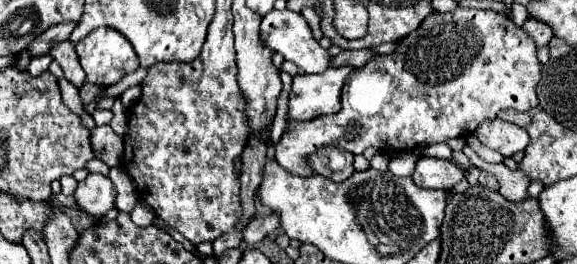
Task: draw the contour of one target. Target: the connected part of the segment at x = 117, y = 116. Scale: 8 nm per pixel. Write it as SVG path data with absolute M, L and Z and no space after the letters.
M120 99L114 103L112 113L114 113L114 117L112 117L112 121L110 121L110 127L114 127L114 133L122 137L122 135L126 133L126 119L128 119L128 113L126 113L126 109L122 107L122 101L120 101Z

